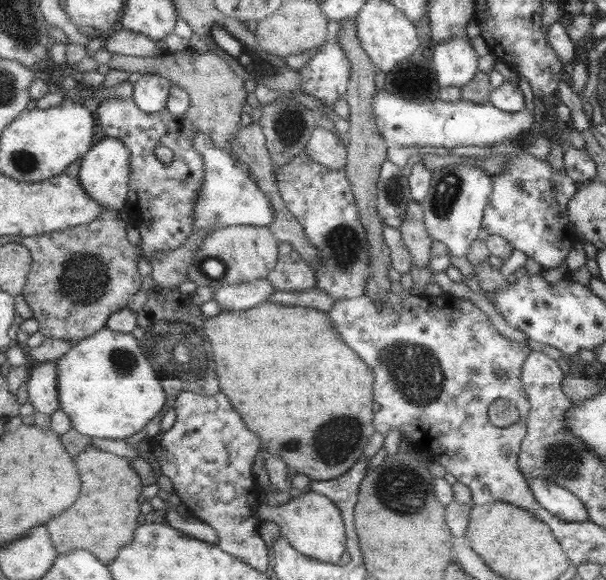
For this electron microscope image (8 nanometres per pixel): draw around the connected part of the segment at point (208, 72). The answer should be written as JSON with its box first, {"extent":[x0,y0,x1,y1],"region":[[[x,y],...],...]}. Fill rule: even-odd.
{"extent":[108,47,249,165],"region":[[[188,47],[181,52],[173,52],[162,58],[155,57],[138,57],[137,55],[120,55],[116,53],[110,59],[108,65],[112,70],[124,70],[132,75],[133,80],[137,76],[146,74],[157,74],[162,77],[168,77],[174,84],[183,87],[190,96],[189,110],[185,113],[198,127],[200,132],[204,132],[211,140],[226,153],[229,153],[240,165],[243,165],[241,157],[237,155],[237,150],[233,149],[233,139],[240,133],[242,125],[240,125],[240,115],[242,115],[242,105],[247,103],[249,97],[244,80],[231,67],[229,62],[221,59],[218,54],[206,51],[203,54],[196,52]]]}

